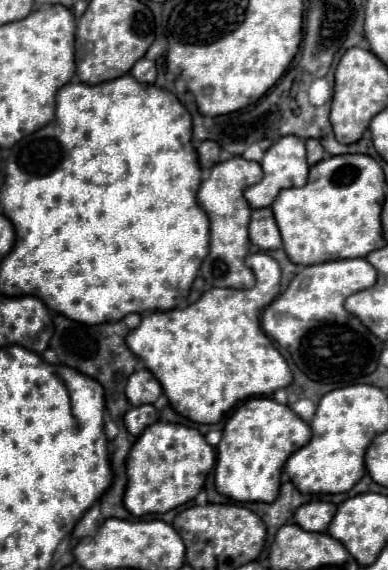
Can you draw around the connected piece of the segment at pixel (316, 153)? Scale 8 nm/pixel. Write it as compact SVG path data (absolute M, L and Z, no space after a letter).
M307 140L305 146L307 146L307 164L309 166L313 166L319 160L325 158L325 150L323 150L323 146L321 146L319 140Z

